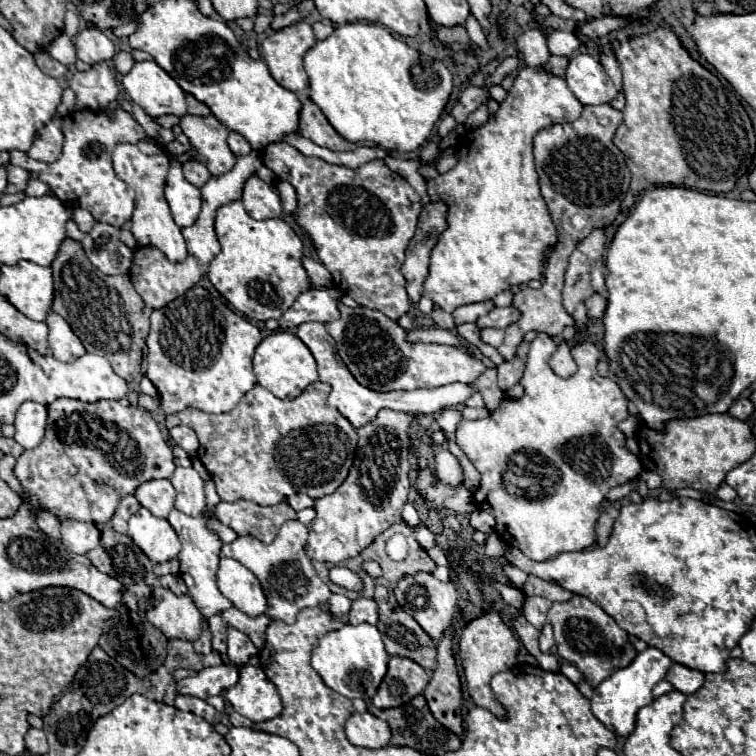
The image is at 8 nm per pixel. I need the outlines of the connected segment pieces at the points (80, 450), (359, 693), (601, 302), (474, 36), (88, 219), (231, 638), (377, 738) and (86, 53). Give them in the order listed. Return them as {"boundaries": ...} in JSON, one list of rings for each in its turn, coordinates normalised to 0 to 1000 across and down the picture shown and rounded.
{"boundaries":[[[[89,525],[73,528],[67,536],[62,536],[62,565],[57,583],[46,594],[30,597],[17,620],[33,649],[33,660],[44,684],[49,676],[65,676],[78,689],[97,687],[126,694],[142,692],[157,663],[165,655],[179,652],[184,642],[200,634],[224,634],[229,623],[229,599],[197,544],[176,536],[165,538],[157,530],[110,533]]],[[[456,824],[451,832],[433,837],[419,851],[419,856],[414,858],[411,882],[419,888],[419,893],[427,898],[427,903],[433,909],[438,909],[440,914],[446,914],[462,925],[478,922],[478,925],[488,927],[496,919],[507,893],[512,890],[512,872],[515,872],[515,864],[509,861],[504,837],[499,835],[496,827]]],[[[784,388],[776,398],[774,398],[774,406],[776,406],[776,417],[779,419],[798,419],[798,411],[800,411],[800,396],[792,390],[792,388]]],[[[620,22],[620,25],[618,25],[615,38],[618,38],[618,44],[620,44],[623,54],[626,54],[634,65],[639,65],[639,67],[644,67],[644,65],[647,65],[647,57],[644,57],[644,52],[642,52],[642,46],[639,46],[639,41],[636,41],[634,30],[628,28],[628,22]]],[[[99,274],[99,276],[97,276],[97,292],[102,295],[102,300],[104,300],[110,308],[118,308],[118,306],[120,306],[120,300],[126,298],[123,284],[120,284],[118,279],[107,276],[107,274]]],[[[308,829],[300,835],[300,872],[306,880],[319,882],[340,864],[343,864],[340,856],[327,840],[321,840],[319,835],[311,835]]],[[[467,943],[456,956],[456,972],[472,988],[504,991],[515,985],[517,964],[507,951],[491,943]]],[[[115,36],[107,44],[102,44],[99,65],[102,65],[102,78],[112,81],[115,86],[147,81],[152,73],[152,62],[147,52],[128,36]]]]}

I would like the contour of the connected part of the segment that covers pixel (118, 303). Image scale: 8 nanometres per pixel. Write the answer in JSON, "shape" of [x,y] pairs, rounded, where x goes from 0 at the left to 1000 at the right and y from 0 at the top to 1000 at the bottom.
{"shape":[[[86,316],[78,327],[70,358],[70,401],[67,409],[78,414],[97,440],[107,448],[112,462],[126,470],[136,470],[147,478],[149,491],[165,504],[179,504],[187,499],[187,464],[197,443],[197,417],[200,406],[192,403],[187,390],[179,385],[176,374],[165,364],[136,364],[112,340],[104,319]]]}

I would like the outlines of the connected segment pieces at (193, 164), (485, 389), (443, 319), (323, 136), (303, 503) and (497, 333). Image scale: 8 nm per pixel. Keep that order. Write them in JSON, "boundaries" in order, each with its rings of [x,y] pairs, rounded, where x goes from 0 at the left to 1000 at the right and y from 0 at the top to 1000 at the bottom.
{"boundaries":[[[[253,210],[253,213],[247,213],[247,216],[242,218],[242,234],[245,234],[250,242],[255,242],[258,247],[269,247],[269,245],[276,239],[279,229],[274,226],[274,221],[269,221],[269,216]]],[[[644,485],[628,504],[628,512],[634,512],[634,520],[639,522],[642,528],[642,538],[652,546],[660,533],[668,528],[668,520],[660,517],[657,512],[657,493],[655,493],[655,485]]],[[[573,406],[570,419],[581,433],[586,435],[599,435],[599,427],[591,427],[591,425],[597,425],[597,417],[594,417],[594,414],[589,414],[583,406]]],[[[406,131],[401,136],[398,160],[396,160],[396,176],[401,181],[411,184],[414,189],[419,189],[425,194],[433,194],[438,200],[467,200],[472,194],[472,189],[464,189],[464,187],[454,184],[438,168],[438,163],[430,157],[425,144],[411,131]]],[[[401,652],[385,655],[385,657],[380,660],[380,665],[382,665],[390,676],[398,676],[398,673],[403,673],[403,671],[414,671],[414,668],[417,668],[417,663],[414,663],[409,655],[401,655]]],[[[636,435],[636,451],[660,459],[665,454],[665,435]]]]}

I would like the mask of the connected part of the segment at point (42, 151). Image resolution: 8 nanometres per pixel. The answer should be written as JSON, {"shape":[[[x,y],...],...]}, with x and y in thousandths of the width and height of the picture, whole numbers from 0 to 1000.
{"shape":[[[70,155],[65,165],[60,165],[52,176],[52,181],[44,187],[41,197],[36,200],[36,205],[41,210],[52,210],[52,213],[67,213],[78,208],[78,194],[83,189],[83,176],[81,176],[81,155]]]}

